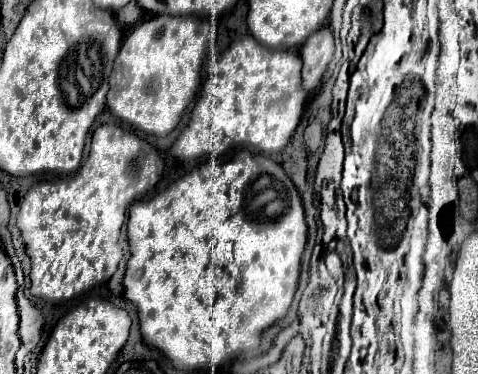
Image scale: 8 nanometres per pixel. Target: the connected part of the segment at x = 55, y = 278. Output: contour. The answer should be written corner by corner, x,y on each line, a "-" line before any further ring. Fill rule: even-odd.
101,124
93,132
91,150
85,164
75,174
63,180
33,184
25,194
17,216
17,228
21,230
27,256
31,258
31,294
41,300
61,302
71,300
73,296
83,294
101,282
107,282
123,258
119,238
127,210
139,196
149,192
159,182
161,172
163,158
147,140
125,132
121,126

